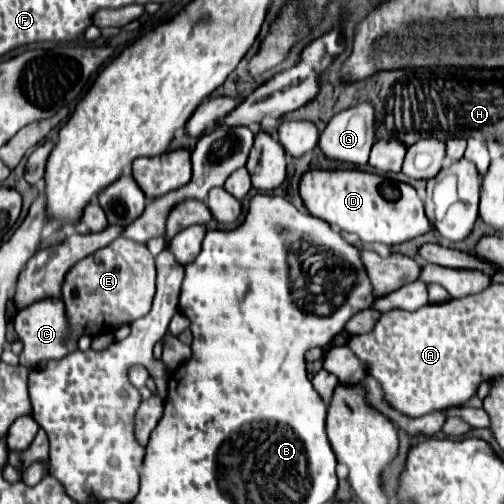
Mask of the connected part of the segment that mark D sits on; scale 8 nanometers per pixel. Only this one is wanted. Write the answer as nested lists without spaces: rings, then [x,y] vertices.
[[[310,170],[302,176],[300,180],[300,196],[310,210],[312,216],[328,222],[332,228],[342,230],[342,232],[352,232],[360,238],[364,244],[380,242],[380,244],[402,244],[412,238],[418,238],[422,234],[428,234],[432,230],[432,224],[428,222],[424,214],[424,204],[416,190],[410,184],[394,184],[394,200],[386,200],[380,194],[380,186],[384,184],[384,178],[378,174],[368,174],[368,172],[358,172],[358,170]]]

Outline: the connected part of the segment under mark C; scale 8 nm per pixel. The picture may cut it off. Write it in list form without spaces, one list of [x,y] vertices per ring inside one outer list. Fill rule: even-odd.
[[[46,298],[46,300],[34,302],[26,308],[22,308],[14,318],[14,330],[24,344],[24,350],[20,354],[20,364],[28,366],[28,370],[32,370],[38,362],[62,360],[64,356],[78,350],[78,342],[72,334],[68,318],[66,318],[64,302],[56,300],[56,298]]]

